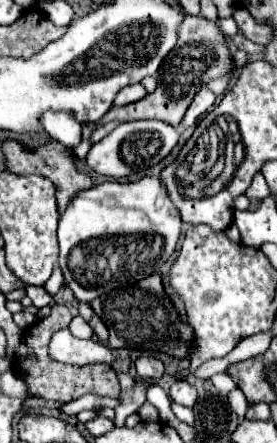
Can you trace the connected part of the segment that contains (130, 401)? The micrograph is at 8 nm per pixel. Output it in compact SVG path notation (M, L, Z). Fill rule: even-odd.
M139 379L137 385L131 391L121 393L121 397L119 397L121 405L118 405L115 409L115 419L113 421L115 427L124 427L127 415L131 415L131 411L139 411L139 407L145 403L145 389L147 387L149 387L149 383Z

